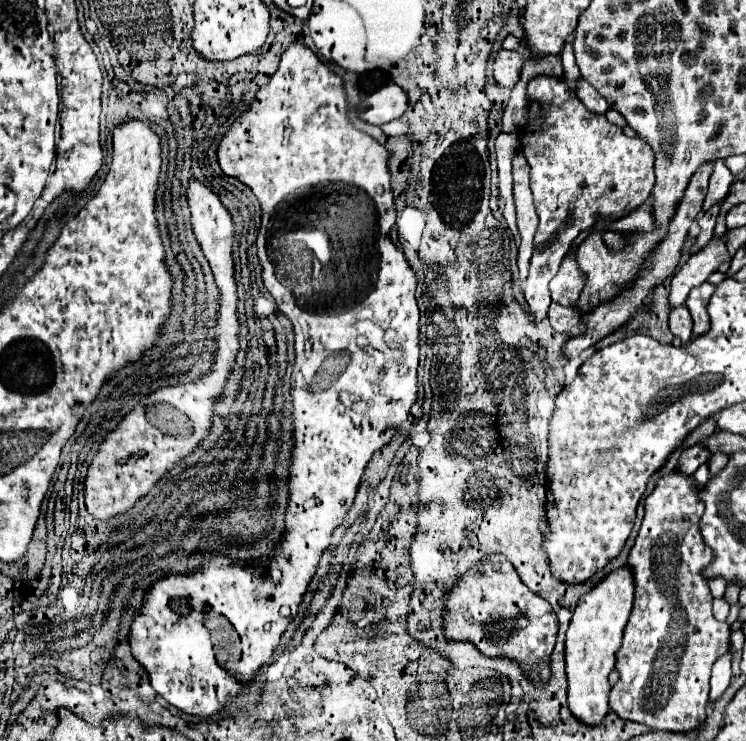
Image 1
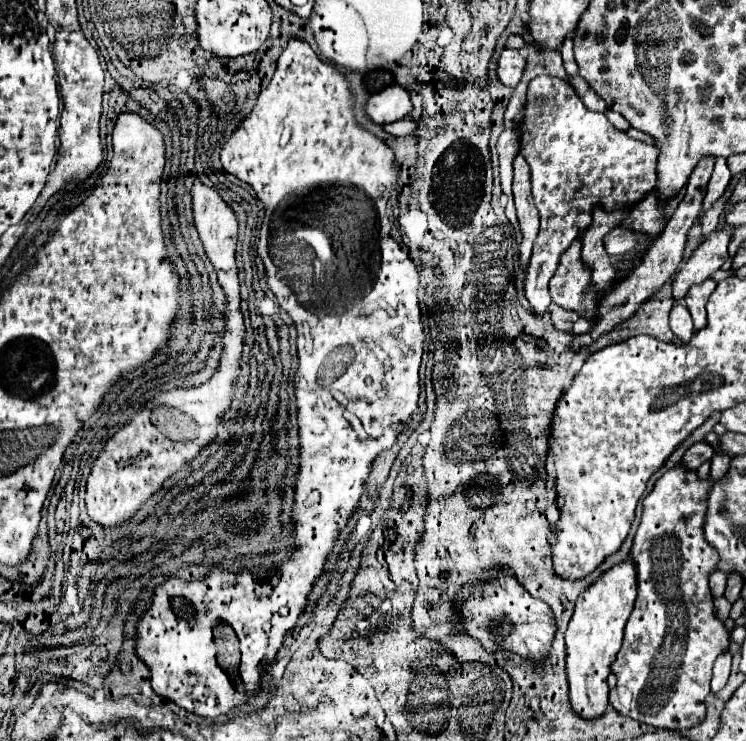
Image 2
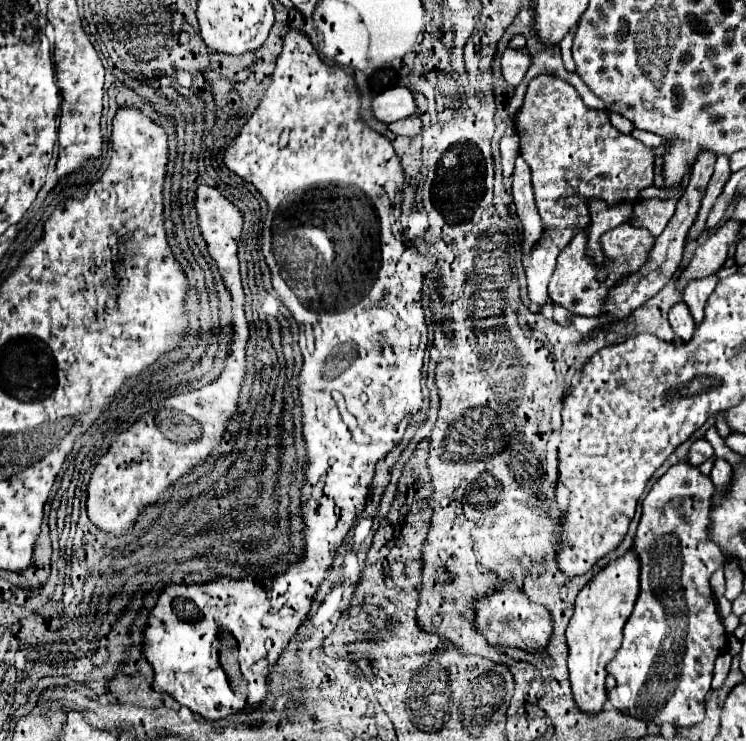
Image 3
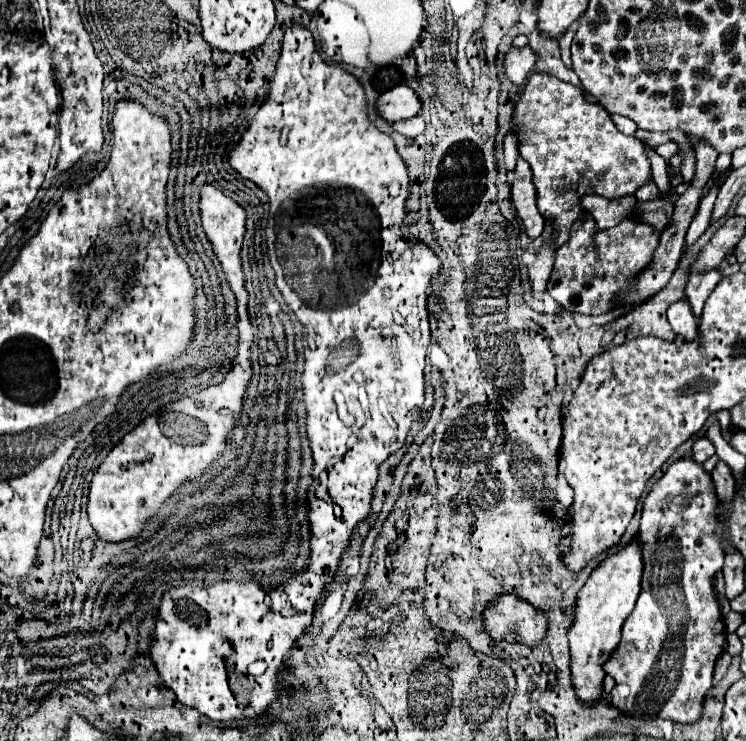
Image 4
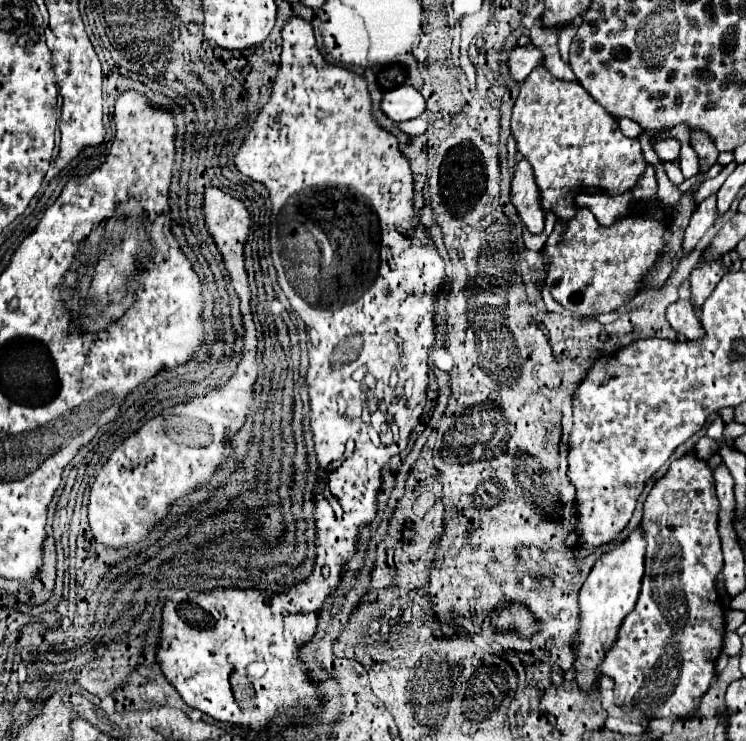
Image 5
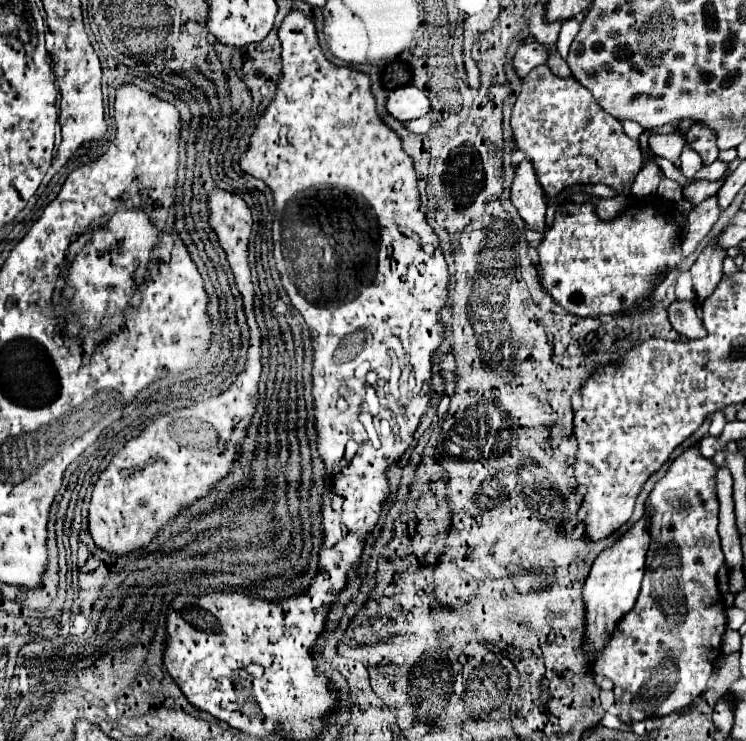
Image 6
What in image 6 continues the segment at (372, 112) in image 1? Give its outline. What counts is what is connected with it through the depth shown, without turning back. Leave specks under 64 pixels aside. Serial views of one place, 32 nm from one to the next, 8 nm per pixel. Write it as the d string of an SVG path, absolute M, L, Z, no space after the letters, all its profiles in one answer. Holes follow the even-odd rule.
M404 86L404 88L390 92L386 108L394 118L398 118L402 122L424 118L432 110L430 98L426 96L426 92L416 86Z

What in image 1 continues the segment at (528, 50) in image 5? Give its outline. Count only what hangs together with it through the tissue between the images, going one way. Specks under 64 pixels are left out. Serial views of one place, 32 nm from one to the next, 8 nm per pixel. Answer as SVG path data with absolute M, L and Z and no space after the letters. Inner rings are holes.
M500 50L494 60L494 74L492 74L496 84L514 88L514 84L520 78L522 64L524 64L524 58L516 50Z

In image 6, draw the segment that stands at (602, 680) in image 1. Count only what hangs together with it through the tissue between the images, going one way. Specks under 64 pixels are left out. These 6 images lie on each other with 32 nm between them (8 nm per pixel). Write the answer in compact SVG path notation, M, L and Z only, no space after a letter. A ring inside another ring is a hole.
M644 514L638 522L634 522L610 548L602 550L598 558L592 564L590 576L584 584L584 604L586 604L586 656L590 662L594 662L596 650L604 646L608 636L612 634L612 628L624 616L628 610L632 610L632 604L638 598L640 582L644 576L644 560L648 552L650 536L648 536L648 514Z

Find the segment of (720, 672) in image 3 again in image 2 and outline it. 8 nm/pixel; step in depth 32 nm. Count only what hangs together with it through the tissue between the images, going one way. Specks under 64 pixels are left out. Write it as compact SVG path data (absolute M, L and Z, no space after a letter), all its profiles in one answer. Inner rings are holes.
M724 652L716 662L714 662L714 676L712 676L712 692L718 692L724 688L728 674L730 674L730 652Z

